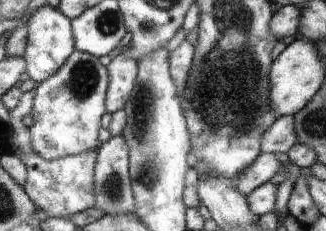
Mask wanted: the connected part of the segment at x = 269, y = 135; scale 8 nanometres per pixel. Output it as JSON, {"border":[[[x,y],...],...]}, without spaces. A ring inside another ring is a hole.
{"border":[[[283,116],[277,118],[274,124],[266,130],[262,136],[260,150],[270,154],[286,154],[294,144],[297,143],[296,132],[294,132],[294,117]]]}

